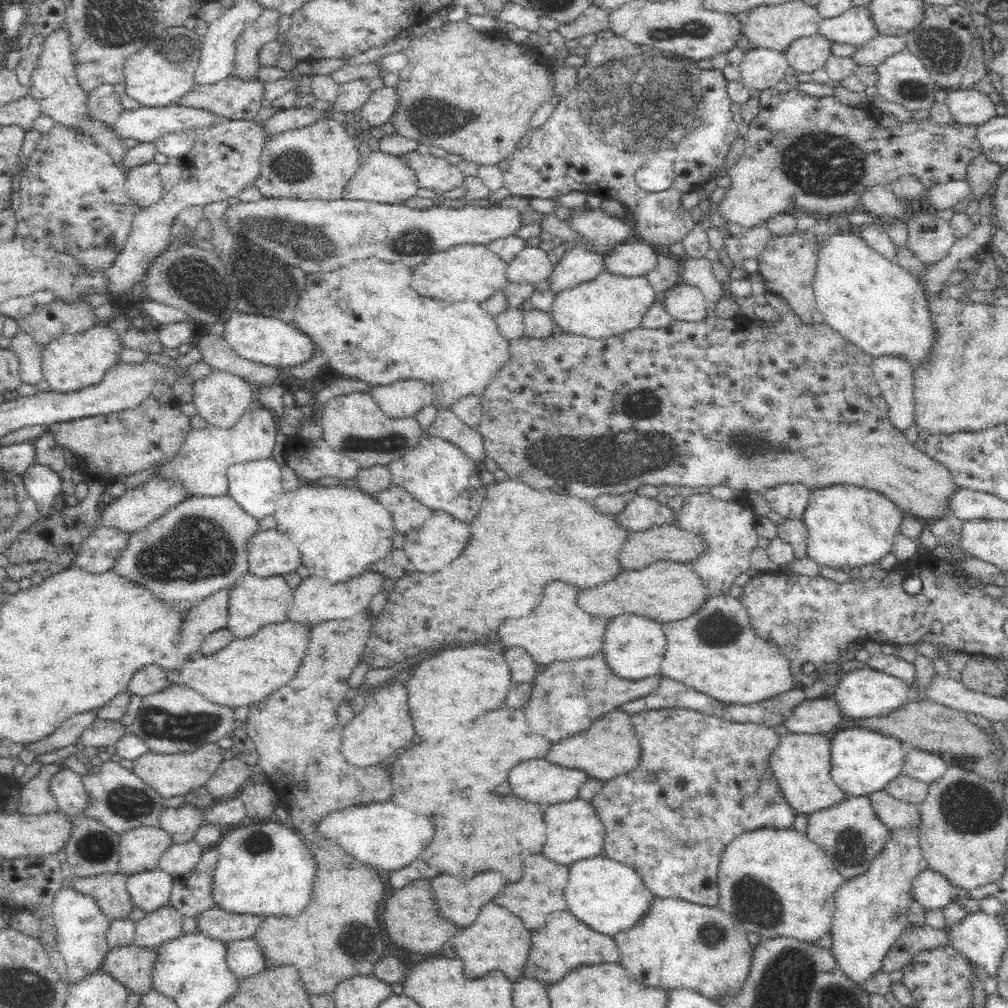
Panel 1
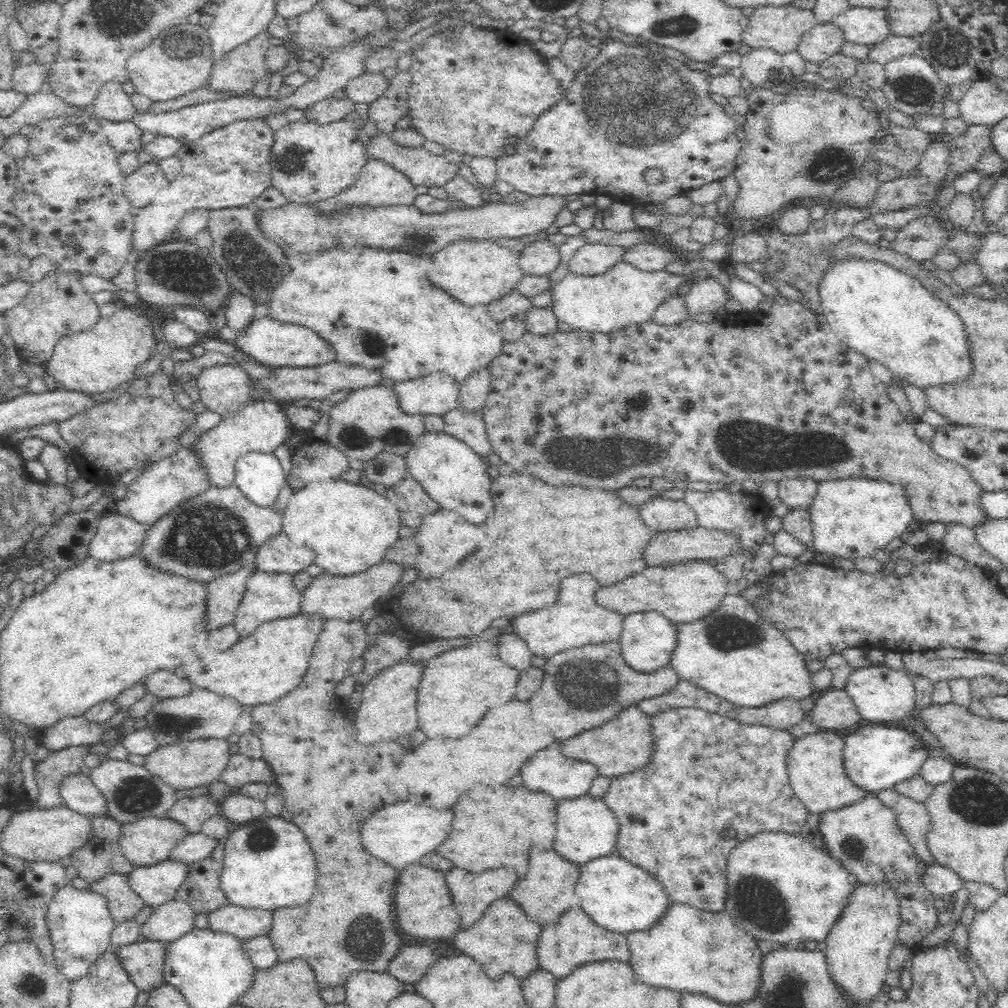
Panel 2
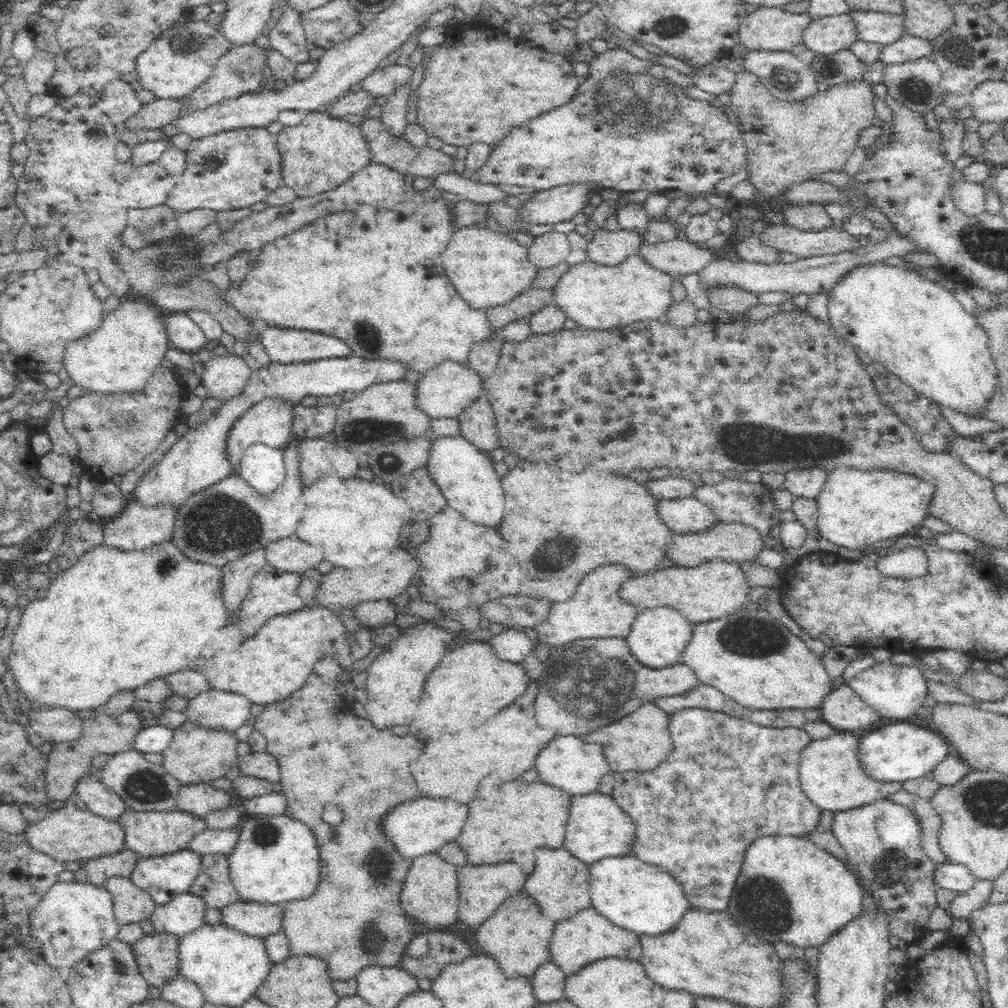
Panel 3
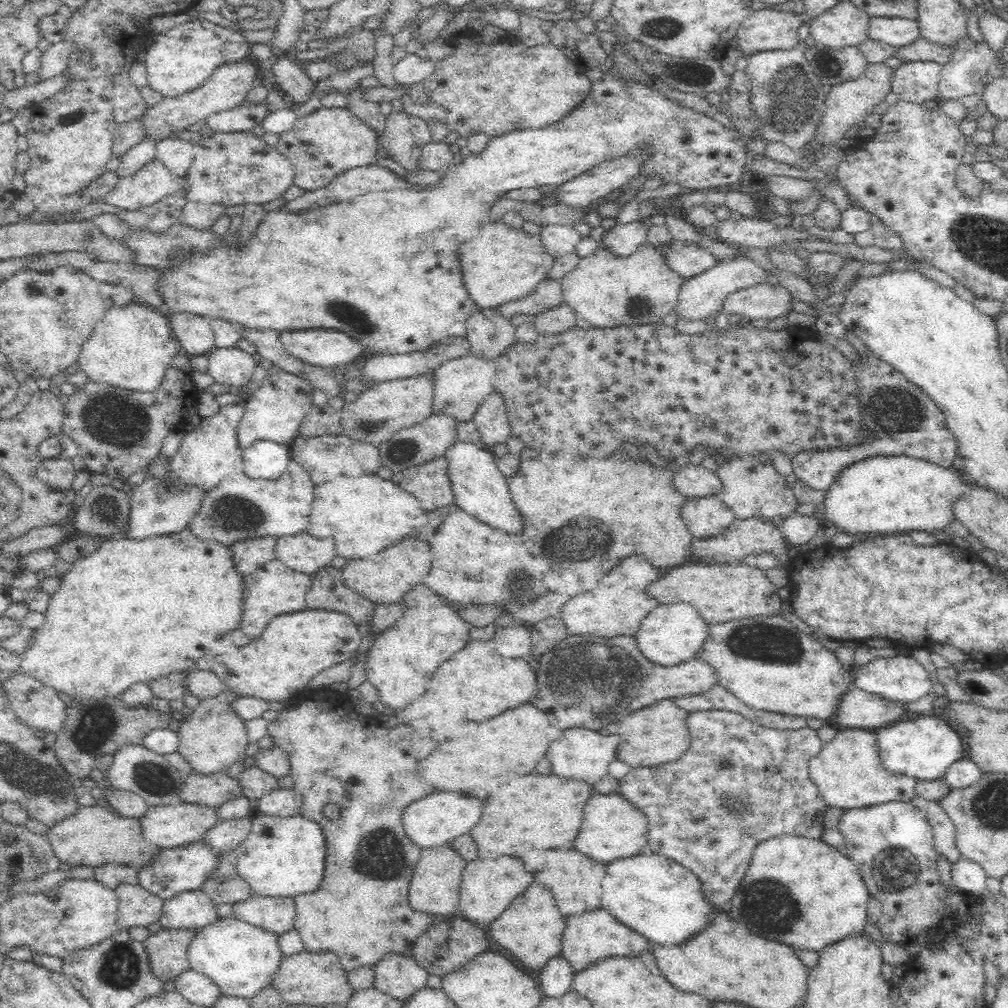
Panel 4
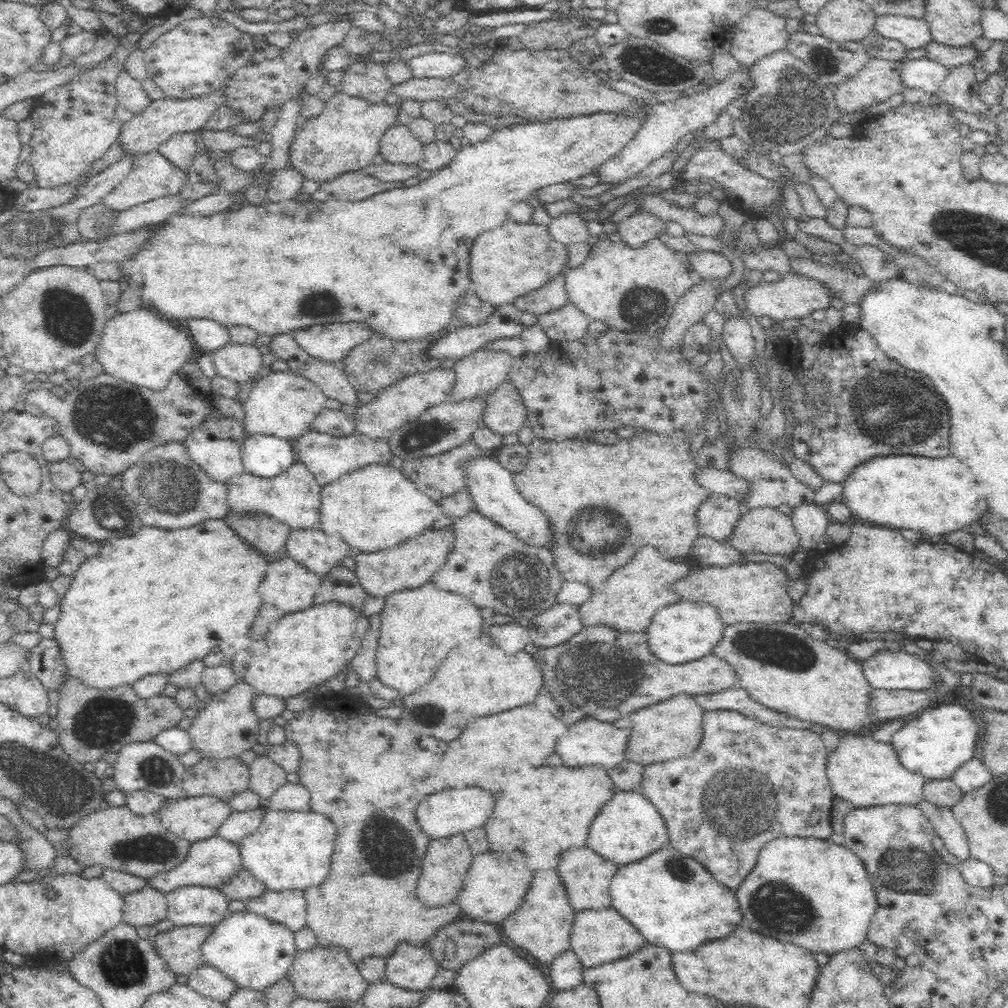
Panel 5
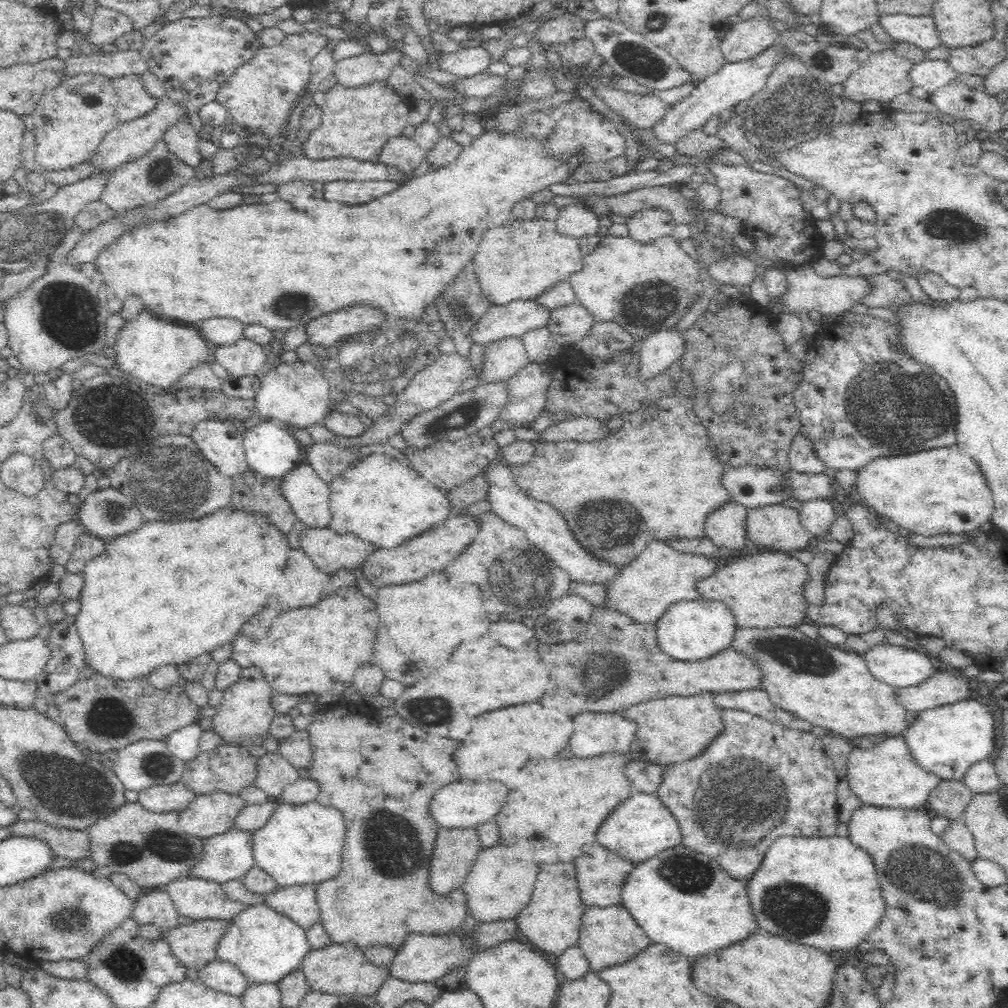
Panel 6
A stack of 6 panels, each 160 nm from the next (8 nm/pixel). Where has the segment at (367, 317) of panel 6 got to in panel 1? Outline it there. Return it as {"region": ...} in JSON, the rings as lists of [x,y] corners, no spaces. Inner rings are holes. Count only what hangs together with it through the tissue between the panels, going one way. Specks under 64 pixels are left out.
{"region":[[[236,310],[232,313],[221,336],[238,356],[246,360],[282,369],[300,366],[316,353],[314,341],[305,332],[293,328],[292,324],[266,314],[247,314]]]}

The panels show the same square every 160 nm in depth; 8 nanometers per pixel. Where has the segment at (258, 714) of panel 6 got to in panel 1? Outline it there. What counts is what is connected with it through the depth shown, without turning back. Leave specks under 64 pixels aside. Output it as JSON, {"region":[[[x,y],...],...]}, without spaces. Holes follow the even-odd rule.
{"region":[[[206,743],[189,751],[168,754],[158,754],[149,750],[133,762],[132,771],[142,777],[146,783],[156,788],[162,797],[172,798],[184,796],[205,785],[220,764],[223,763],[223,760],[222,748],[217,743]]]}

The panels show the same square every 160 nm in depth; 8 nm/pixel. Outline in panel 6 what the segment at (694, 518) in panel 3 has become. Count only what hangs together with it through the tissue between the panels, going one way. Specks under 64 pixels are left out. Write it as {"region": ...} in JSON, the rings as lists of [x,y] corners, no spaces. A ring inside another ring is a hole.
{"region":[[[734,500],[720,506],[717,512],[708,516],[705,534],[716,547],[724,547],[737,552],[751,552],[747,521],[750,510]]]}

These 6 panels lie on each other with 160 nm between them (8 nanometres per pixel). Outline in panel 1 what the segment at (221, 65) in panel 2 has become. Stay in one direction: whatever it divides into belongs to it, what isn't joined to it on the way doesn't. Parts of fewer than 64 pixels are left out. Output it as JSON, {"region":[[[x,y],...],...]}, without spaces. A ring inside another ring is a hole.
{"region":[[[264,8],[264,14],[252,22],[252,26],[244,28],[244,33],[236,42],[236,54],[232,57],[232,77],[244,82],[260,80],[260,50],[266,44],[277,41],[281,16],[279,12]]]}

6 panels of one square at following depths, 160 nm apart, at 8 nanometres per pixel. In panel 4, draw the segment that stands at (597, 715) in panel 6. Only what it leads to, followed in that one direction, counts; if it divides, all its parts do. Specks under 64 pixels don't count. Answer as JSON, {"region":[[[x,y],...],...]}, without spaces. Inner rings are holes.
{"region":[[[574,727],[562,734],[560,740],[554,740],[548,750],[548,760],[552,762],[552,772],[558,776],[587,780],[595,783],[608,774],[608,766],[617,758],[620,735],[607,735],[600,730]]]}

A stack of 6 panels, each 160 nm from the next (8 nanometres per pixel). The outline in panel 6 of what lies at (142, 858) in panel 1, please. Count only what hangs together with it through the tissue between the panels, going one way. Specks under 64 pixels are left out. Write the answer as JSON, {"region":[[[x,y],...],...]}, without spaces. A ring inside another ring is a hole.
{"region":[[[235,793],[198,795],[192,805],[180,811],[179,825],[190,835],[208,838],[235,828],[234,822],[246,802]]]}

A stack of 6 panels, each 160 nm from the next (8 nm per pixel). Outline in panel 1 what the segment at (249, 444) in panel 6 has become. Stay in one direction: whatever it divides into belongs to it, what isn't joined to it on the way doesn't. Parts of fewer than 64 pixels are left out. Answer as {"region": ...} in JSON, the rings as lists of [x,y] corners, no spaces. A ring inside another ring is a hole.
{"region":[[[275,459],[232,464],[226,475],[230,495],[246,512],[259,520],[274,516],[285,493],[280,464]]]}

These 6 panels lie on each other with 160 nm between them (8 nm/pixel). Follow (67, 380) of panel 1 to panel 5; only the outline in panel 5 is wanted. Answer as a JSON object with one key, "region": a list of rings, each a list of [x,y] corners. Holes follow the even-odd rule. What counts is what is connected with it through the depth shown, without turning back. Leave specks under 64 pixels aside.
{"region":[[[144,305],[129,312],[118,312],[109,320],[106,329],[100,346],[93,352],[103,372],[154,391],[166,388],[170,378],[192,358],[192,354],[199,352],[192,336],[174,328],[169,320]]]}

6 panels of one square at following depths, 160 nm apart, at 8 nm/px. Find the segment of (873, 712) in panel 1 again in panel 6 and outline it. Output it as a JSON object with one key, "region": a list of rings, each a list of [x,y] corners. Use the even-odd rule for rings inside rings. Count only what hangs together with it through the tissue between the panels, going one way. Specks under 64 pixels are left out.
{"region":[[[877,644],[862,656],[876,679],[898,688],[916,686],[939,669],[922,650],[894,644]]]}

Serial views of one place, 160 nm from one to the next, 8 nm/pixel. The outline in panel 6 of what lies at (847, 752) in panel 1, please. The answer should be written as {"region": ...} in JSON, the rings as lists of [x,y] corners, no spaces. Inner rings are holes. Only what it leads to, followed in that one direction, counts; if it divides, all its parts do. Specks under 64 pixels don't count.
{"region":[[[960,700],[918,713],[916,722],[903,737],[922,768],[936,773],[942,780],[963,780],[972,764],[990,760],[996,752],[996,704],[988,706],[977,700]]]}

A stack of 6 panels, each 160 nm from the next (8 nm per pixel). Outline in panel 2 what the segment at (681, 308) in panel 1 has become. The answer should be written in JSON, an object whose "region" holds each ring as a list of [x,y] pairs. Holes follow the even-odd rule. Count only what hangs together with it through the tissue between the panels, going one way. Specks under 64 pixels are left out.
{"region":[[[702,277],[700,281],[689,284],[682,293],[693,317],[700,313],[713,315],[719,308],[724,309],[730,300],[728,290],[715,278]]]}

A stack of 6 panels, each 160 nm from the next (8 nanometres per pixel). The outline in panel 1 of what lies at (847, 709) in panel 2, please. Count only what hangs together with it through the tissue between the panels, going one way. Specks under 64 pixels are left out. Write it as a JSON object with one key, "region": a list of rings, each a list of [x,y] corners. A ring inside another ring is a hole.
{"region":[[[832,686],[829,693],[800,702],[800,706],[796,706],[784,722],[782,731],[832,735],[840,728],[844,718],[844,709],[836,701],[836,687]]]}

